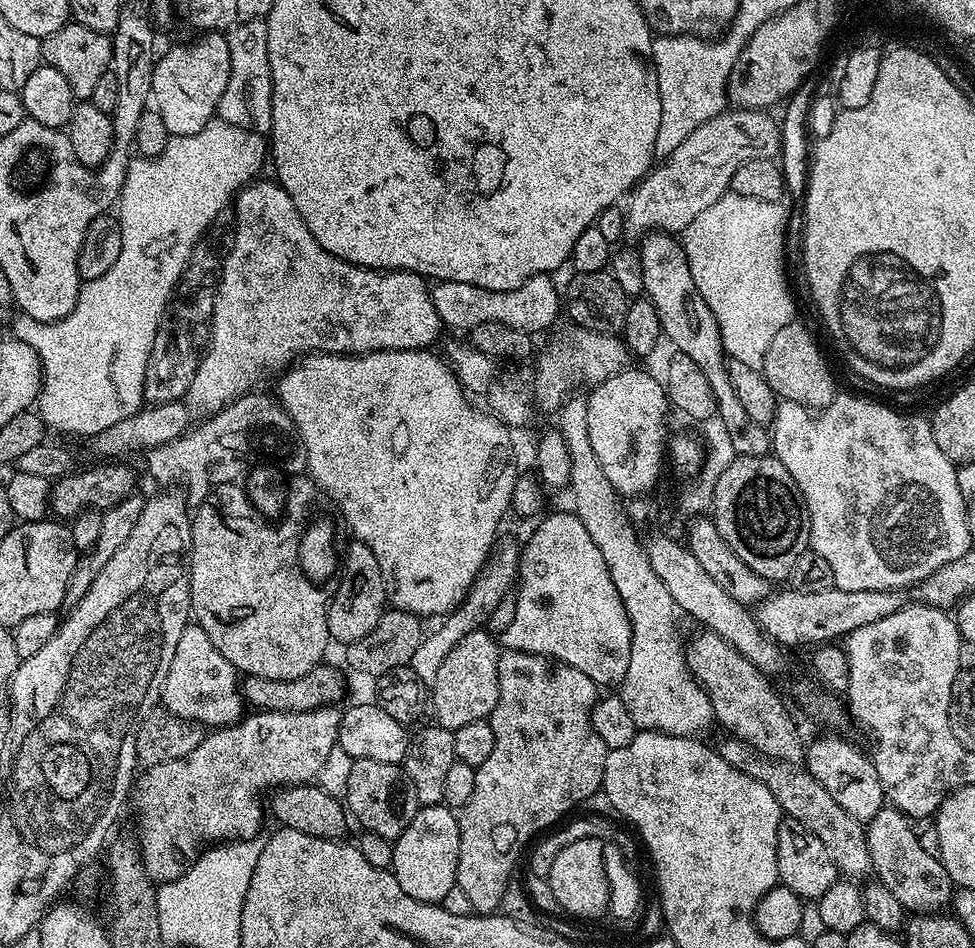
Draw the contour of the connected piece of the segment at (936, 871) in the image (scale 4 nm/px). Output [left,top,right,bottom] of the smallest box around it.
[866,806,954,914]

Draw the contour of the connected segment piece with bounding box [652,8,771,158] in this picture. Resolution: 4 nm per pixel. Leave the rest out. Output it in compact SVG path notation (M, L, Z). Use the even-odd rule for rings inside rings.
M744 8L744 16L735 16L730 27L719 38L707 40L696 34L682 36L660 34L653 39L652 65L656 67L658 94L662 98L662 123L658 125L658 138L654 138L654 150L657 157L666 158L670 154L674 154L674 150L678 150L678 146L682 146L682 142L686 142L686 138L690 138L690 134L694 134L694 130L698 130L698 126L702 126L702 122L725 111L730 70L734 70L734 62L744 49L746 41L754 34L754 30L763 25L760 23L760 16L771 18L768 12L752 12L752 8ZM679 92L685 96L684 101L680 101Z

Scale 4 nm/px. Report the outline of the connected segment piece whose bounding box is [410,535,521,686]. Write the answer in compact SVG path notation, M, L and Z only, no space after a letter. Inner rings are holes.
M501 535L491 549L490 559L485 565L484 571L477 577L471 591L465 596L460 607L454 612L447 613L437 623L441 624L433 632L431 629L425 635L410 665L414 674L418 674L418 678L424 685L431 686L438 674L438 669L442 667L442 661L448 657L450 650L454 650L454 646L458 646L458 642L462 642L462 638L466 638L466 634L481 631L490 616L494 614L498 602L502 602L502 598L509 596L515 589L520 572L520 554L521 549L518 547L518 540L516 544L514 537Z

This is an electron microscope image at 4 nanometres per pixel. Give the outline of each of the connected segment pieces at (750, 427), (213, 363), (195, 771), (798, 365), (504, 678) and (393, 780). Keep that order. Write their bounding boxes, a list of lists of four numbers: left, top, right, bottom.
[[639,232,770,456],[186,178,442,414],[130,706,342,885],[762,322,838,410],[456,648,610,913],[346,760,422,842]]

